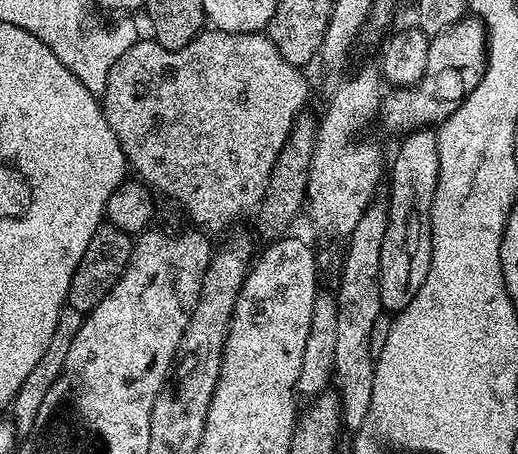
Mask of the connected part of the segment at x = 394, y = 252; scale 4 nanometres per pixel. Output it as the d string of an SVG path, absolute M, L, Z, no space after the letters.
M431 129L408 131L402 136L395 160L389 163L391 199L387 209L385 241L381 245L379 288L384 312L405 310L417 297L417 289L425 285L431 264L431 206L439 176L437 134Z

